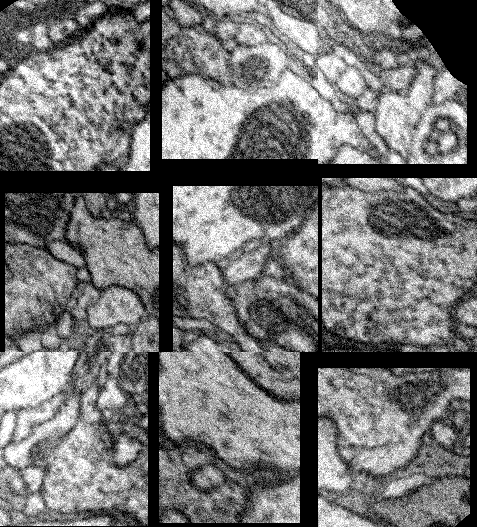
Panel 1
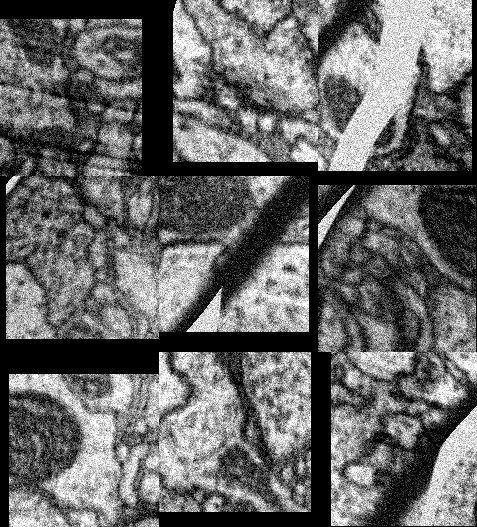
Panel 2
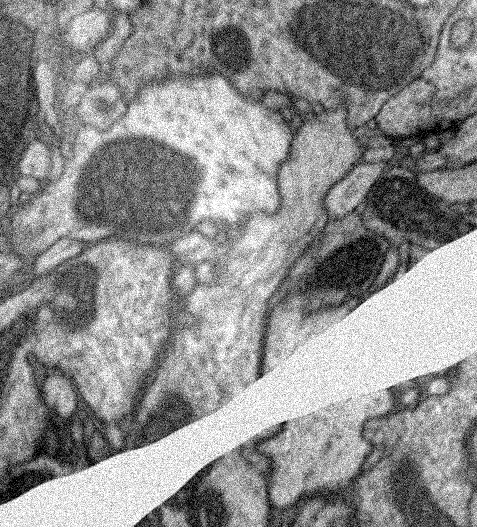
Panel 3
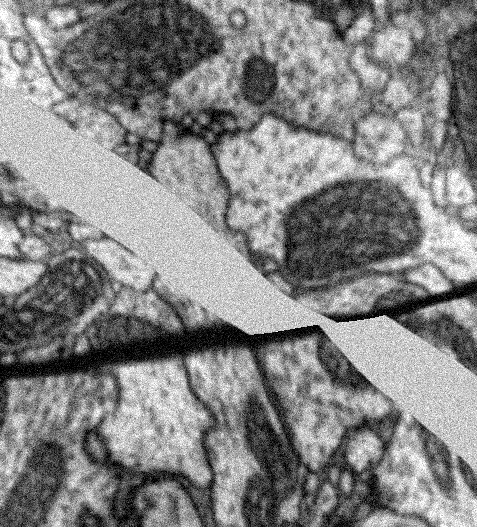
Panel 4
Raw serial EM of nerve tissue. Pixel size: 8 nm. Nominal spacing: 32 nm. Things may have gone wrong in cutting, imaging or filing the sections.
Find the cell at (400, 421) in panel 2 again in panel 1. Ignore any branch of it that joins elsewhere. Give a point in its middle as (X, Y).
(111, 395)

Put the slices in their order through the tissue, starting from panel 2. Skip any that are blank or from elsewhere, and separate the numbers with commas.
2, 1, 3, 4

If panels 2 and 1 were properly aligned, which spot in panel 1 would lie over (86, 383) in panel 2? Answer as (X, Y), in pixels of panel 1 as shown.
(255, 76)

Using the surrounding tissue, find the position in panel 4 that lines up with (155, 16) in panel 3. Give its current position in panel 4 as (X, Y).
(329, 52)

